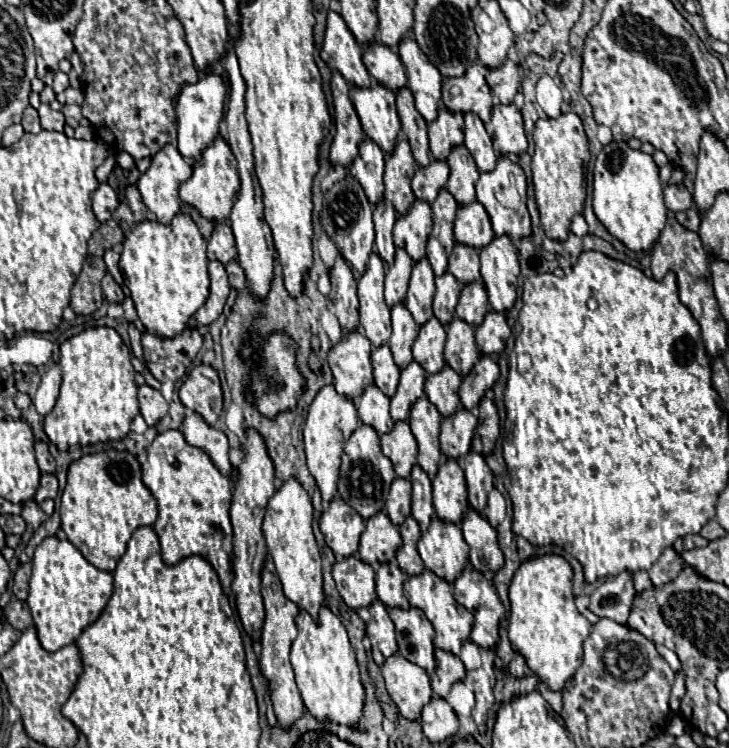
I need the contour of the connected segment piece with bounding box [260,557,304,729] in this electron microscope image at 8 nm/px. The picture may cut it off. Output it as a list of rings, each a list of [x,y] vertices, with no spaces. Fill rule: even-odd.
[[[266,557],[264,569],[262,569],[262,597],[264,597],[264,607],[266,607],[266,619],[264,619],[264,627],[262,627],[260,669],[262,669],[262,675],[270,681],[268,687],[272,691],[272,703],[274,703],[278,723],[288,729],[302,715],[302,709],[304,709],[302,697],[300,697],[300,691],[296,687],[292,667],[290,667],[290,659],[288,659],[290,645],[298,635],[298,629],[296,629],[298,607],[296,607],[296,603],[288,601],[288,597],[284,597],[280,579],[276,577],[276,569],[274,569],[270,557]]]

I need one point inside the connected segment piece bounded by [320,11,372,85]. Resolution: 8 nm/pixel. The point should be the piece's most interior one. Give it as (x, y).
(341, 52)

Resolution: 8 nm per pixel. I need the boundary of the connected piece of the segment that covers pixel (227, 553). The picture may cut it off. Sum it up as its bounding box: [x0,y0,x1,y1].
[142,429,234,591]

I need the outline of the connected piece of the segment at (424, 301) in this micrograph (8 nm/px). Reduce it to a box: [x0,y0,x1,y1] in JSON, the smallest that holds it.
[406,259,434,325]

